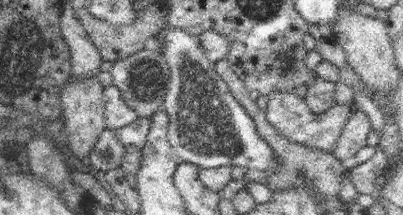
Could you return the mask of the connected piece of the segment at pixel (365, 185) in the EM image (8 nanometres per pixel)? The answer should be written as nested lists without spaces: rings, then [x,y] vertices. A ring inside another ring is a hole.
[[[377,147],[377,153],[375,157],[371,157],[367,163],[353,163],[351,165],[351,171],[349,171],[349,181],[351,185],[357,189],[357,193],[365,193],[365,195],[371,195],[373,199],[377,197],[383,197],[383,189],[379,189],[375,185],[377,177],[383,175],[387,167],[387,157],[385,153]]]

